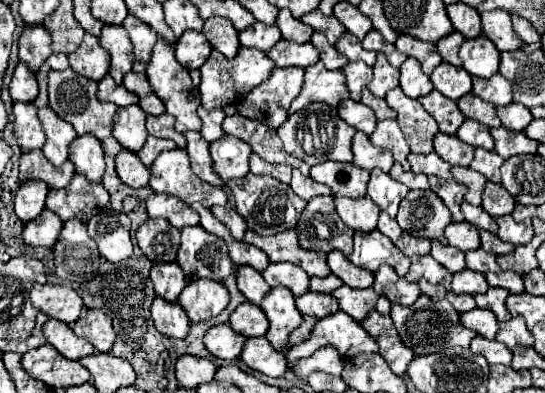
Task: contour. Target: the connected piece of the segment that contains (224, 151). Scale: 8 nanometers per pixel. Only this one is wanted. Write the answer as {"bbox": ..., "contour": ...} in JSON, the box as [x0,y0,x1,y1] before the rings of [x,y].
{"bbox":[210,135,252,183],"contour":[[[224,135],[210,143],[212,153],[212,169],[226,183],[236,177],[244,177],[248,173],[248,157],[252,153],[250,145],[242,139]]]}

